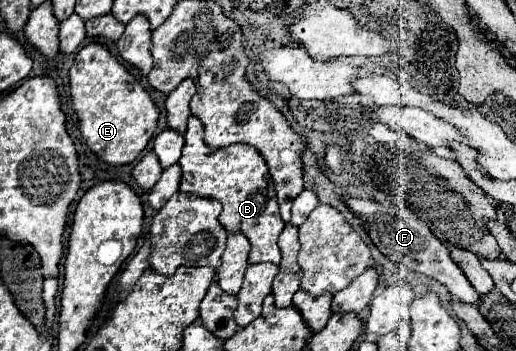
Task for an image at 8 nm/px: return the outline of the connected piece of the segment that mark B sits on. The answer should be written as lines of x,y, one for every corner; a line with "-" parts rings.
191,116
185,132
185,148
179,166
183,172
181,192
219,200
223,206
223,212
219,216
221,226
225,226
227,232
241,232
247,236
247,240
251,242
249,264
271,262
279,266
281,252
277,246
277,238
285,224
279,216
273,180
269,178
261,154
257,154
253,146
241,146
241,144
227,146
225,150
209,150
209,146
205,146
203,140
203,126
199,118

